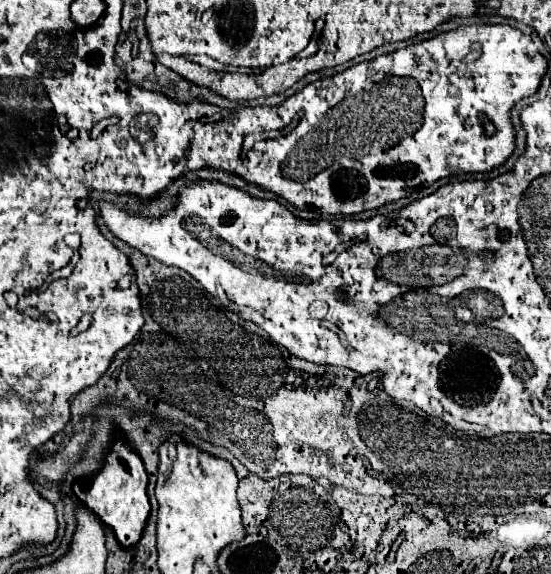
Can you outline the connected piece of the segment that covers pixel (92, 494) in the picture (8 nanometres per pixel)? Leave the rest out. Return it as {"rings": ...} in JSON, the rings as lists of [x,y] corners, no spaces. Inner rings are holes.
{"rings":[[[118,436],[110,448],[110,454],[106,456],[102,470],[92,480],[82,484],[82,492],[76,492],[74,486],[74,494],[82,502],[82,506],[90,508],[90,512],[98,516],[100,522],[114,532],[120,546],[130,548],[136,546],[136,542],[142,538],[146,520],[150,516],[146,484],[148,484],[148,476],[140,456],[130,448],[130,444],[122,436]]]}

